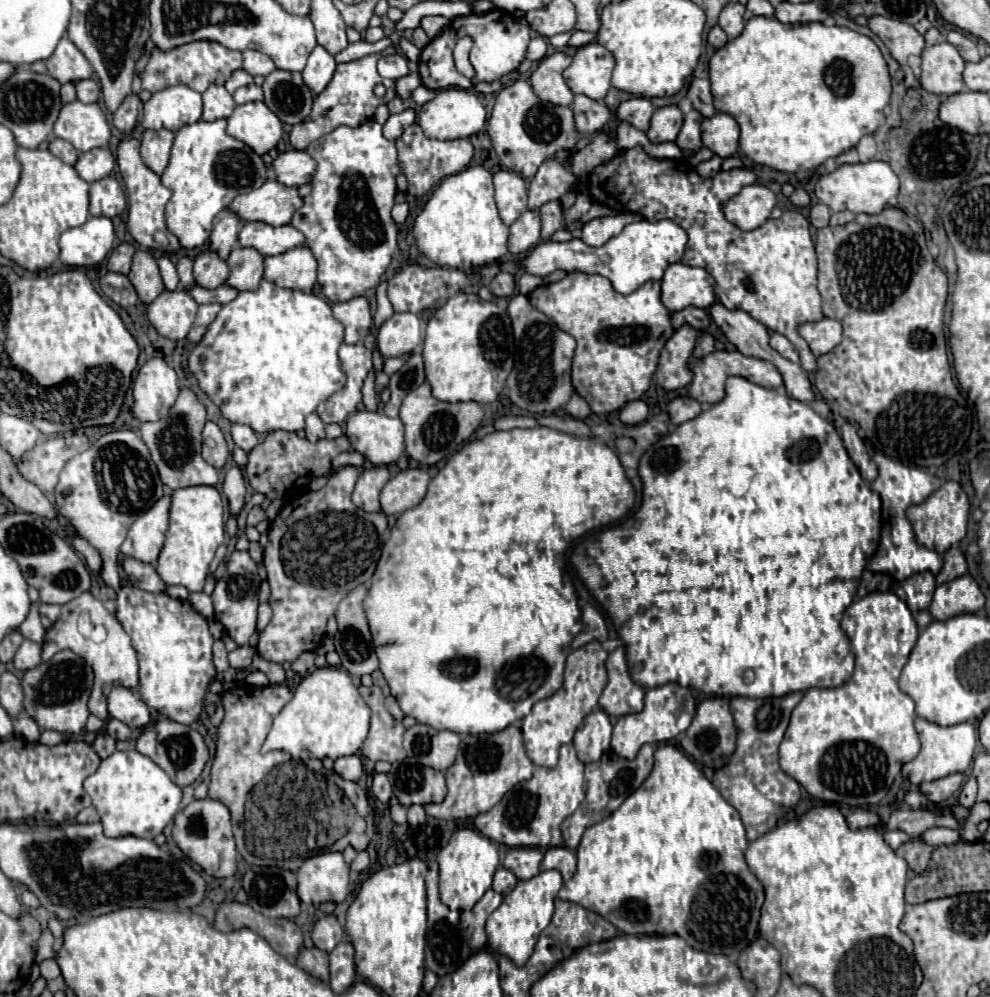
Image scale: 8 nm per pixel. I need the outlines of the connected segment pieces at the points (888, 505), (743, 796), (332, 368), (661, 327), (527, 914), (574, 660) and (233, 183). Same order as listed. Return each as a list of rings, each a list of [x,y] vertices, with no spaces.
[[[875,455],[873,459],[879,467],[879,475],[875,481],[871,481],[871,489],[881,495],[882,531],[879,547],[869,560],[867,569],[873,572],[886,573],[897,581],[903,581],[909,578],[909,575],[921,573],[921,571],[937,573],[941,569],[943,559],[935,551],[929,551],[915,541],[913,527],[907,523],[907,517],[905,517],[905,509],[909,505],[925,501],[941,485],[939,477],[929,475],[917,467],[907,467],[907,465],[895,463],[893,459],[889,459],[885,455]]]
[[[797,691],[783,697],[731,699],[731,713],[737,727],[737,747],[725,759],[725,763],[715,769],[713,785],[741,813],[741,821],[747,829],[749,841],[755,841],[763,833],[771,831],[777,821],[801,801],[801,785],[781,771],[777,757],[777,749],[789,725],[791,711],[801,701],[801,697],[803,693]]]
[[[261,281],[259,289],[243,291],[221,307],[203,339],[191,351],[189,371],[197,377],[201,391],[219,407],[229,423],[249,425],[255,433],[271,433],[277,429],[301,431],[305,427],[305,417],[345,385],[345,373],[341,371],[337,357],[341,343],[343,325],[335,321],[325,297],[281,289],[269,281]]]
[[[571,271],[567,273],[561,281],[541,285],[529,295],[531,305],[551,317],[559,329],[565,333],[571,333],[577,341],[575,349],[575,359],[573,359],[573,387],[575,391],[589,403],[591,411],[601,415],[601,413],[613,413],[619,411],[625,403],[639,399],[651,383],[651,377],[657,369],[659,353],[665,345],[665,341],[671,337],[673,327],[671,327],[671,315],[661,303],[661,283],[659,281],[647,281],[639,289],[635,289],[629,295],[617,293],[609,279],[603,275],[587,275],[581,271]]]
[[[555,869],[541,871],[539,875],[527,881],[519,881],[515,889],[503,897],[503,903],[487,919],[485,929],[487,929],[491,949],[499,955],[507,955],[515,965],[523,967],[533,953],[539,933],[551,923],[553,909],[555,909],[553,903],[561,887],[563,887],[563,879],[561,879],[561,873]]]
[[[591,641],[585,647],[571,651],[567,657],[565,681],[563,681],[561,689],[555,695],[547,697],[543,701],[537,701],[533,705],[531,713],[523,719],[521,731],[523,731],[527,755],[533,761],[533,765],[539,765],[539,767],[555,767],[557,765],[559,747],[573,741],[575,729],[581,725],[585,715],[591,713],[591,709],[597,705],[597,701],[607,685],[605,659],[607,659],[607,651],[603,651],[599,641]]]
[[[217,119],[213,123],[197,121],[193,125],[183,125],[183,129],[175,133],[171,159],[161,175],[163,185],[173,193],[165,209],[167,229],[185,249],[205,247],[215,215],[227,209],[227,205],[237,195],[261,187],[267,179],[267,169],[261,157],[245,143],[229,137],[225,133],[225,125],[225,119]]]

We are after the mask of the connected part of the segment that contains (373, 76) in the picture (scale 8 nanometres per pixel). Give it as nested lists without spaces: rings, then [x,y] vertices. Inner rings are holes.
[[[379,53],[377,55],[367,55],[367,57],[361,57],[357,61],[351,61],[351,63],[341,63],[337,65],[335,69],[335,75],[331,79],[331,83],[315,97],[313,101],[313,109],[311,113],[297,125],[291,127],[291,133],[289,133],[289,141],[291,141],[291,147],[297,149],[297,151],[303,151],[307,149],[307,145],[327,133],[331,133],[333,129],[337,129],[339,125],[345,125],[345,127],[359,127],[363,123],[367,123],[375,109],[381,105],[381,103],[389,103],[393,97],[395,97],[395,81],[393,79],[383,79],[379,77],[377,73],[377,61],[379,61]],[[377,83],[383,83],[387,87],[387,95],[385,97],[375,97],[373,95],[373,87]]]

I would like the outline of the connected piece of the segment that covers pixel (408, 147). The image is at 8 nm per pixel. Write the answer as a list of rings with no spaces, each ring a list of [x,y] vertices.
[[[417,123],[409,125],[395,143],[397,143],[397,151],[399,151],[399,161],[403,165],[403,173],[409,181],[407,193],[411,193],[411,195],[425,195],[443,177],[463,171],[473,157],[473,145],[469,139],[453,139],[453,141],[427,139],[427,137],[423,137],[423,131]]]

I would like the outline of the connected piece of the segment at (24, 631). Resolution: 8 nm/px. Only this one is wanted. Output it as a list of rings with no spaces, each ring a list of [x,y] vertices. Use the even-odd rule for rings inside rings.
[[[31,603],[31,611],[29,611],[27,619],[19,625],[19,633],[21,633],[25,639],[31,639],[31,641],[35,641],[35,643],[41,643],[41,641],[43,641],[45,629],[43,629],[43,625],[41,625],[39,603]]]

